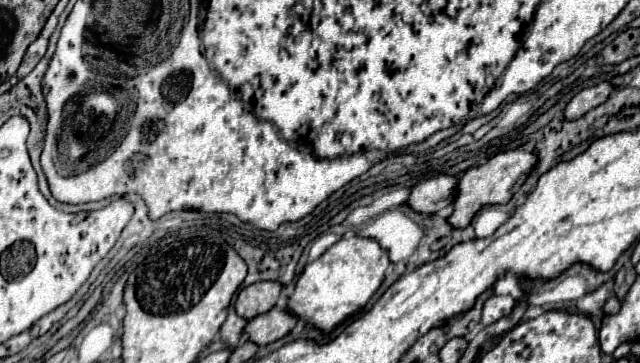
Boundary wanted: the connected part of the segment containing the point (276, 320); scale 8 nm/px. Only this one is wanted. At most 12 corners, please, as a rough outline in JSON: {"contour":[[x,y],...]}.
{"contour":[[290,310],[250,320],[246,332],[258,346],[276,342],[296,326]]}

